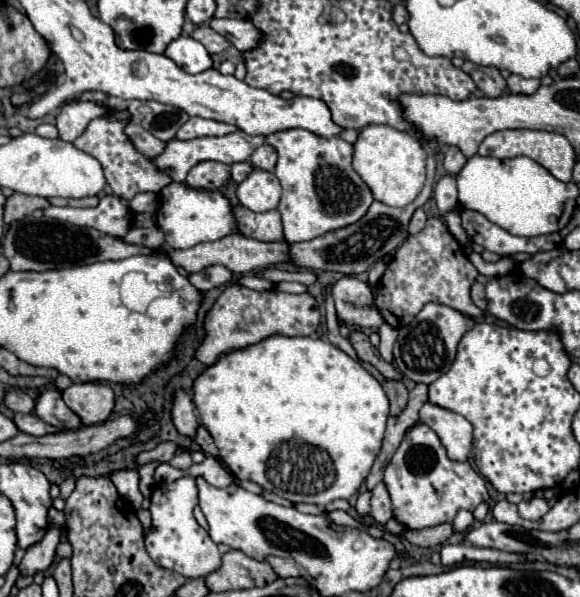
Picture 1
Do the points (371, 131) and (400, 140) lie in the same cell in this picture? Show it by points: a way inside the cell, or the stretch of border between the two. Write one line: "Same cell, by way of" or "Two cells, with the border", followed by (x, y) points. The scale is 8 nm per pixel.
Same cell, by way of (386, 131)

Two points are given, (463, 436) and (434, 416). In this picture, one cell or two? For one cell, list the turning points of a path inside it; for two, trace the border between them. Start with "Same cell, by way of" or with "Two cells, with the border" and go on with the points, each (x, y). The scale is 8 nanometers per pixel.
Same cell, by way of (450, 426)

